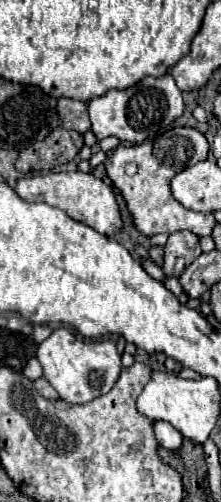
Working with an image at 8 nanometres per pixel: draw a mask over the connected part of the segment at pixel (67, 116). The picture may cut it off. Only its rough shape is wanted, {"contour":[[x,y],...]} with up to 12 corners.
{"contour":[[58,100],[62,126],[84,134],[90,130],[88,104]]}

